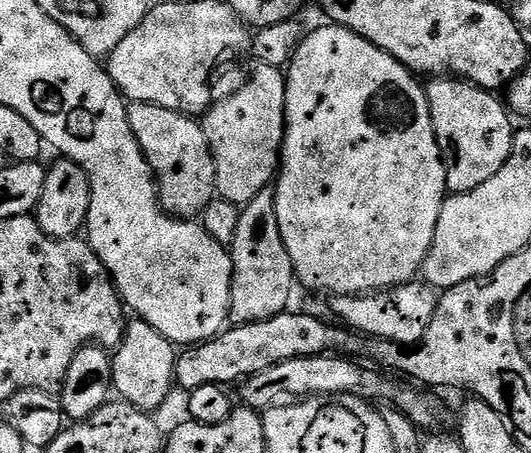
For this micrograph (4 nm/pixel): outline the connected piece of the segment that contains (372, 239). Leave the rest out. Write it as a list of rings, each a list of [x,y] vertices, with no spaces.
[[[325,22],[314,32],[306,31],[301,44],[293,51],[293,58],[285,72],[285,137],[281,147],[281,163],[275,177],[275,214],[279,218],[279,230],[291,254],[293,274],[298,285],[313,288],[317,294],[333,296],[359,296],[367,292],[379,292],[382,288],[398,288],[418,279],[425,267],[425,259],[435,238],[435,226],[439,226],[439,214],[447,199],[445,162],[436,140],[426,89],[422,81],[395,57],[379,50],[367,38],[347,30],[341,24]]]

